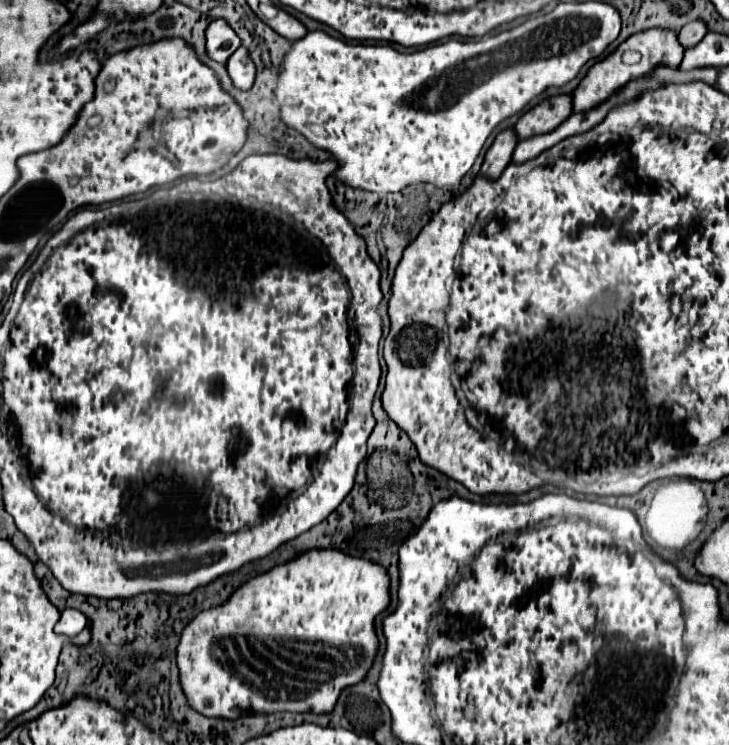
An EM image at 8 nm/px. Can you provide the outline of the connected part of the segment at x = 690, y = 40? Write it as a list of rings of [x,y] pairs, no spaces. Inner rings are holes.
[[[693,21],[691,25],[685,25],[677,33],[677,37],[679,37],[679,43],[681,43],[683,49],[691,49],[691,47],[695,47],[705,37],[705,33],[707,33],[705,23],[703,21]]]

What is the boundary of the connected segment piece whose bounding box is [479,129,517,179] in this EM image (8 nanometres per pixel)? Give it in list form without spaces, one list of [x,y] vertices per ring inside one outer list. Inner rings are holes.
[[[513,129],[499,133],[495,137],[495,143],[489,147],[489,151],[485,155],[479,175],[487,177],[487,179],[499,179],[501,173],[505,171],[505,167],[511,163],[511,153],[513,153],[515,145],[517,145],[517,137],[515,137]]]

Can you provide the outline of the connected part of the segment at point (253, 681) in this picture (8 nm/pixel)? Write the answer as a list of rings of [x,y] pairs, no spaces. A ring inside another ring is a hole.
[[[331,549],[307,551],[299,559],[247,581],[227,603],[199,613],[183,629],[177,647],[181,687],[191,707],[207,717],[237,719],[237,707],[255,713],[329,713],[341,689],[359,683],[373,665],[377,653],[373,619],[387,605],[389,577],[381,565]]]

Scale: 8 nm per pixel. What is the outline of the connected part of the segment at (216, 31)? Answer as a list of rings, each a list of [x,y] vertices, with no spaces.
[[[215,19],[209,23],[207,27],[207,55],[225,65],[227,59],[231,57],[231,53],[241,45],[237,33],[223,21],[223,19]]]

